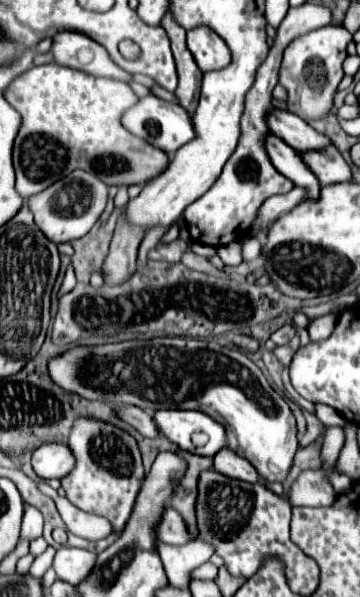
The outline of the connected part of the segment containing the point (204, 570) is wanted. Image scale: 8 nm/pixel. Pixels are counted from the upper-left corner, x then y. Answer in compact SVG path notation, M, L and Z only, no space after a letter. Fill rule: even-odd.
M207 561L201 567L191 571L191 579L201 579L201 581L211 581L211 579L215 579L215 575L217 575L217 567L211 561Z

